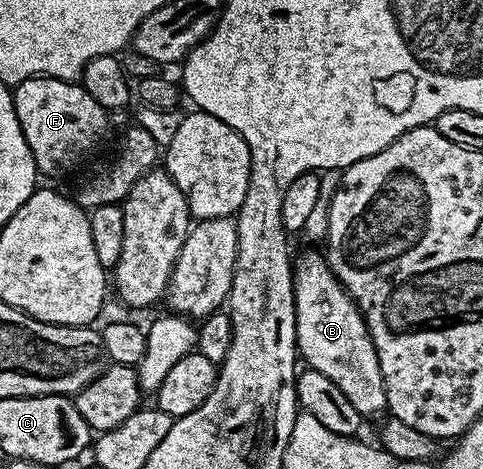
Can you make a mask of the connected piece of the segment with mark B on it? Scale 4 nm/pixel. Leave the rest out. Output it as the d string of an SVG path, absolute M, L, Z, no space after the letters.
M307 251L303 259L296 258L295 272L295 320L297 337L295 345L308 368L325 373L345 397L357 409L361 417L382 416L387 411L385 381L381 377L381 365L377 361L377 349L371 340L366 321L351 294L343 288L339 278L327 264L326 254Z

